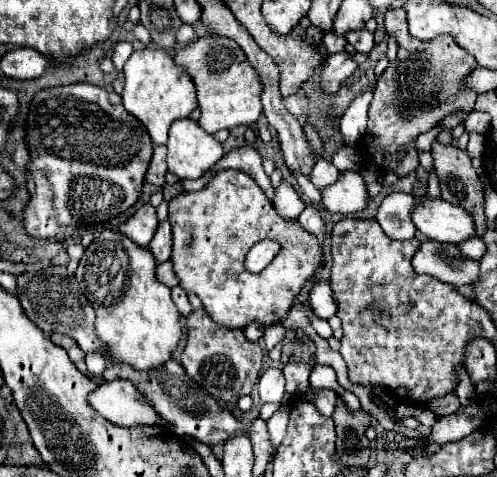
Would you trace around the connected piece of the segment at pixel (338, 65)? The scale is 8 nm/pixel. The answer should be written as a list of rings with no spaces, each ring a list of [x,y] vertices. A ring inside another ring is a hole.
[[[347,52],[329,56],[321,68],[321,88],[327,94],[335,94],[341,88],[341,82],[357,70],[357,62],[349,58]]]

